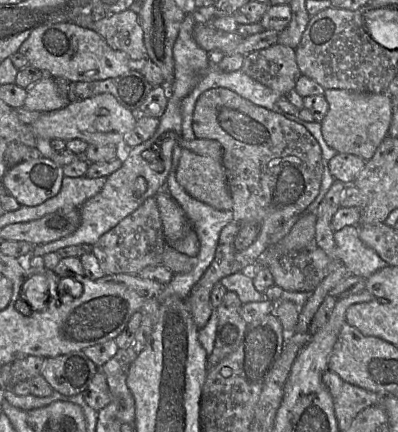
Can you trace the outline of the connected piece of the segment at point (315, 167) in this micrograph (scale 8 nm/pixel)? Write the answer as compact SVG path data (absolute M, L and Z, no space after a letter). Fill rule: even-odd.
M224 87L211 88L201 94L195 104L192 126L197 139L216 140L221 144L233 200L233 219L220 233L215 257L185 299L200 330L213 311L210 294L215 284L254 265L268 247L271 235L316 199L323 164L319 143L303 125Z

